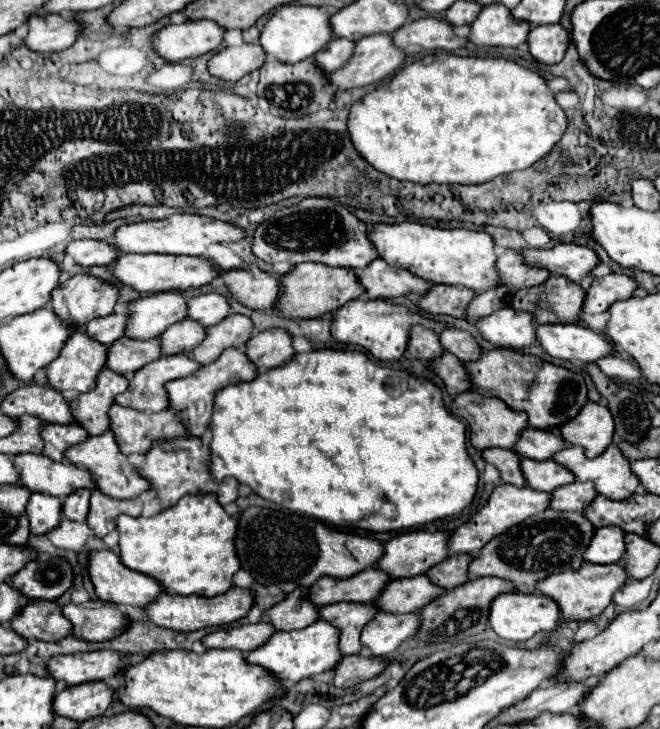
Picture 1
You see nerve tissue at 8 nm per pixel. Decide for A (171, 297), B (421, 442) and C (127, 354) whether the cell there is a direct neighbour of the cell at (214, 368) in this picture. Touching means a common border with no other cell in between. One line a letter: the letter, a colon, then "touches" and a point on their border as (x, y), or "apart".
A: apart
B: touches (226, 386)
C: apart

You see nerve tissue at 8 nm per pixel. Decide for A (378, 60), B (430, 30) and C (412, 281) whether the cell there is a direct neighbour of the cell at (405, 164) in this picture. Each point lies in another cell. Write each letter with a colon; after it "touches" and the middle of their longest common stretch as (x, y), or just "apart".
A: touches (388, 77)
B: touches (441, 50)
C: apart

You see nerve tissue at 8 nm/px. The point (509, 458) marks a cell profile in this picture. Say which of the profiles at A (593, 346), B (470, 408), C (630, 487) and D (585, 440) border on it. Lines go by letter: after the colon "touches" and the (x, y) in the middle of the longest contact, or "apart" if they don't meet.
A: apart
B: touches (498, 447)
C: apart
D: apart

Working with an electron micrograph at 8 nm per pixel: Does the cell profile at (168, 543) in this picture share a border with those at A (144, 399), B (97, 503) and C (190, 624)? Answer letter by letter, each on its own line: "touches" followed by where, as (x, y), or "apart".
A: apart
B: touches (126, 514)
C: touches (198, 594)

